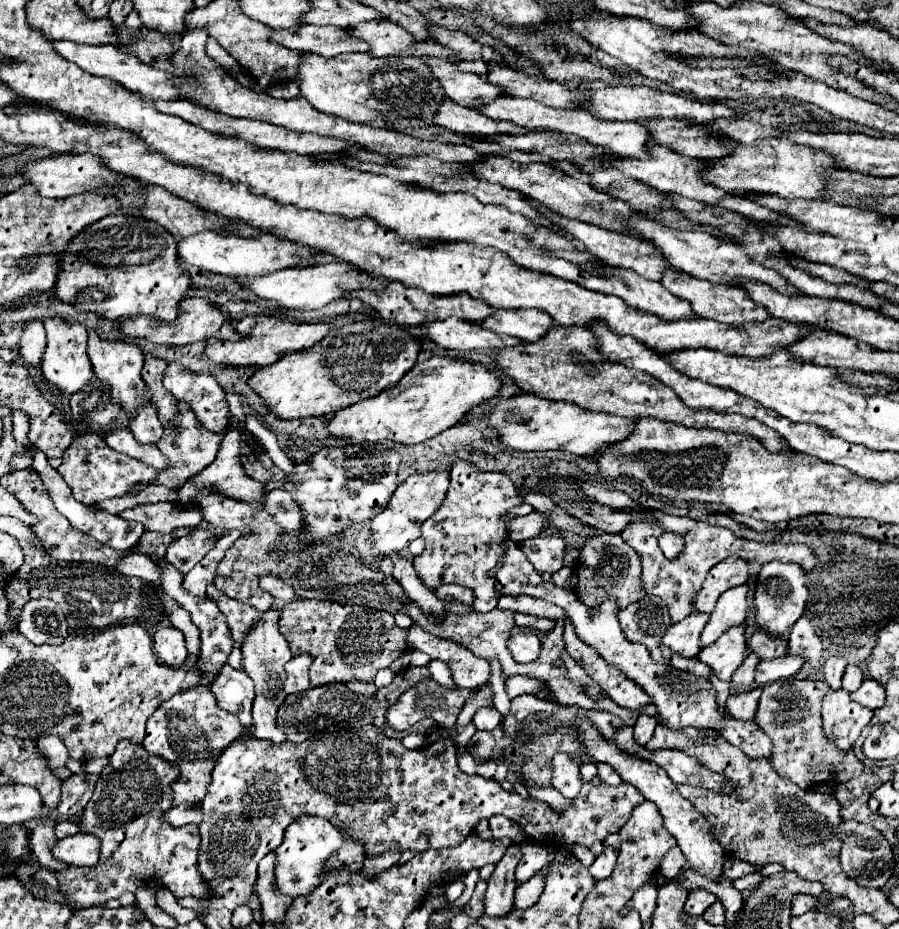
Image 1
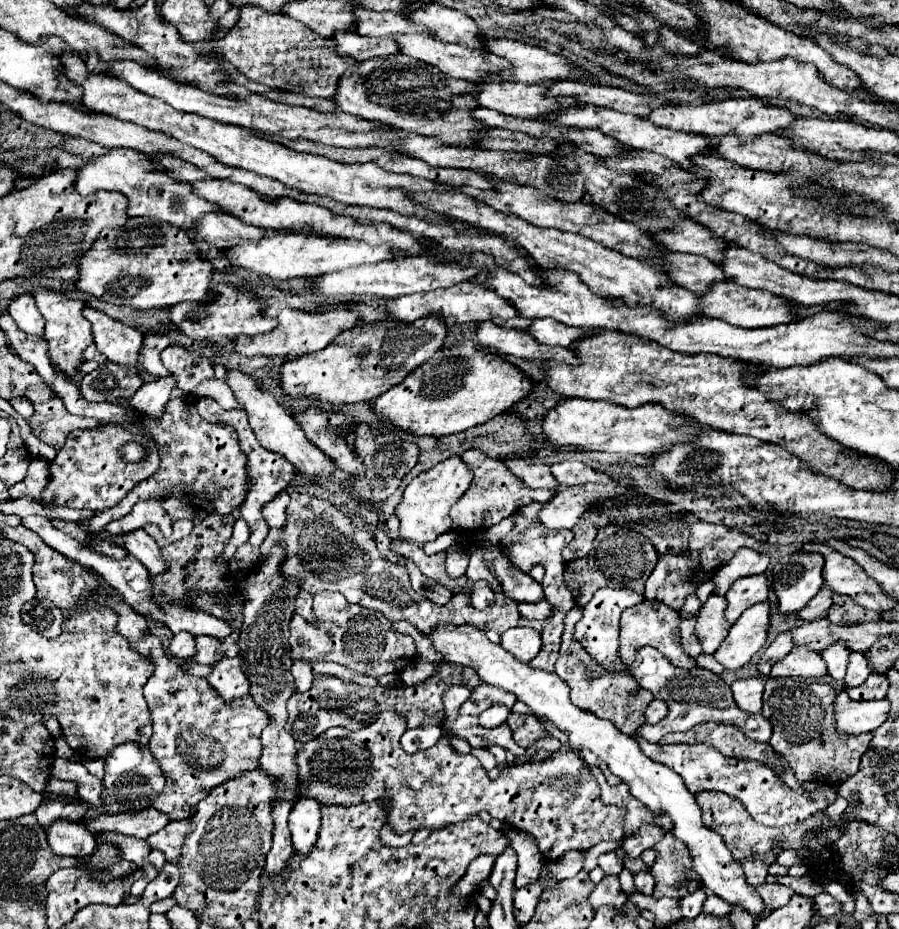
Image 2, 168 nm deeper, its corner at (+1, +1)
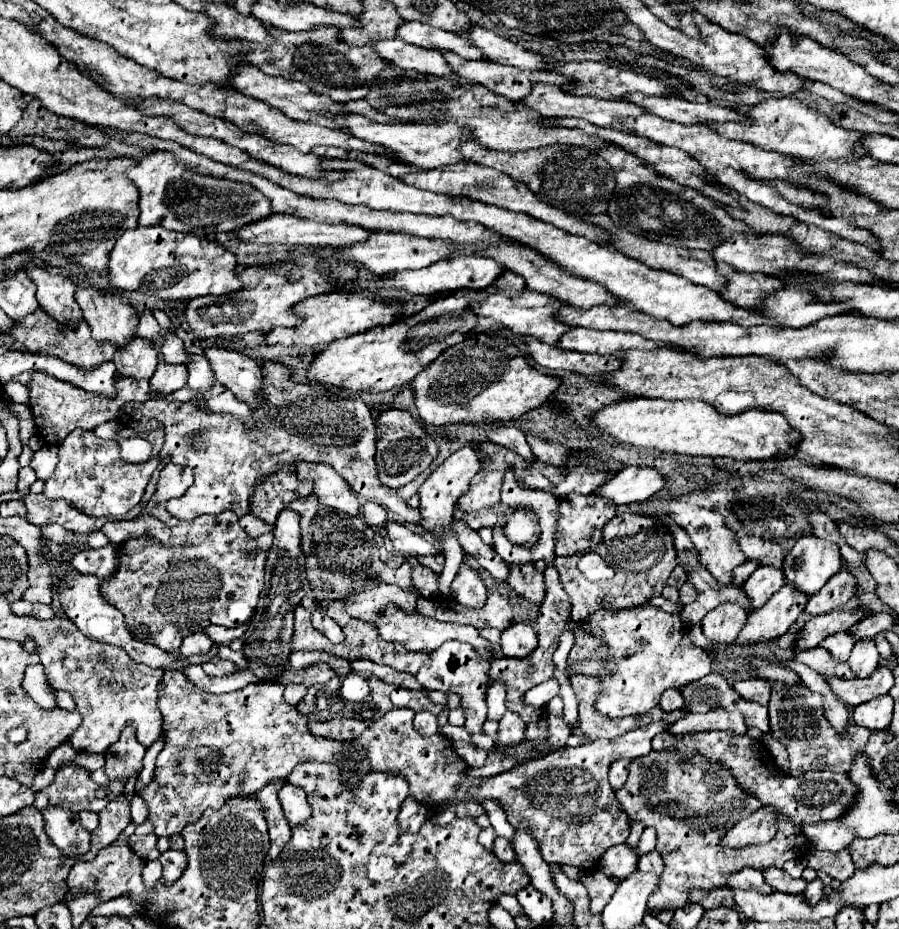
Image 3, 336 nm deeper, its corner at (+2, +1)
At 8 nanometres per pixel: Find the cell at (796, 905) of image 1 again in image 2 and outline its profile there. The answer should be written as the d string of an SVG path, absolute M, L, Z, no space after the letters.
M760 884L760 886L756 886L756 890L758 890L758 894L762 896L762 900L764 900L764 904L770 908L770 910L776 910L776 908L780 908L782 904L788 904L788 900L796 894L792 888L788 888L788 886L782 886L782 884Z

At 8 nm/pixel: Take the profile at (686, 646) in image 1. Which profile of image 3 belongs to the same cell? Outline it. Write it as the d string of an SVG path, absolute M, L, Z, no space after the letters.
M725 602L713 608L711 612L707 612L701 626L703 626L705 636L711 642L729 646L737 640L741 628L745 626L745 620L747 620L747 612L739 604Z

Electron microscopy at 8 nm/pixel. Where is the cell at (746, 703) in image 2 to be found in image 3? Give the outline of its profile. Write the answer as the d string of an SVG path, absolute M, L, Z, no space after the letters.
M749 678L749 680L741 680L735 682L733 688L751 702L759 702L759 704L767 704L769 696L771 696L771 682L759 680L759 678Z

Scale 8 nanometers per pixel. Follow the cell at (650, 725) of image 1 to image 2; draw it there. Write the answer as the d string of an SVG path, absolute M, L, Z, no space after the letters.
M652 700L650 706L646 708L646 724L658 724L668 712L668 706L666 702L662 700Z

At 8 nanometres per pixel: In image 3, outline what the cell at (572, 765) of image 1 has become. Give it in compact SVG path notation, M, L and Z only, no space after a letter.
M651 750L647 756L633 760L625 788L615 794L631 822L641 820L645 826L657 830L657 850L665 860L665 870L659 890L649 898L649 908L681 908L687 904L691 888L719 888L725 886L729 874L741 868L783 868L787 860L805 860L811 852L801 828L789 824L789 820L777 822L777 834L769 844L745 848L721 846L721 836L725 836L737 820L759 810L761 802L733 780L729 768L721 768L721 764L711 760L701 760L701 756L683 758L677 756L677 752Z

